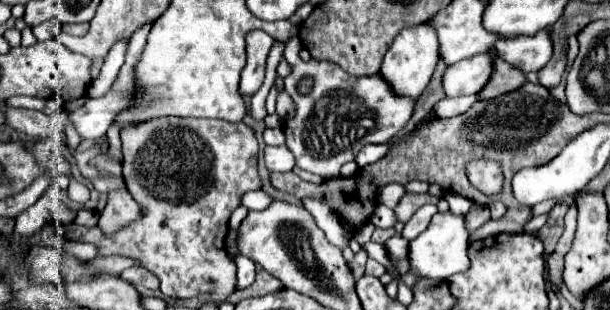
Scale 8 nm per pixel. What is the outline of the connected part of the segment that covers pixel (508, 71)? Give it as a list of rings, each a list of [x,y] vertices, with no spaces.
[[[491,49],[489,53],[493,53],[495,57],[495,73],[493,73],[493,81],[489,81],[489,85],[479,93],[481,99],[493,99],[493,97],[499,97],[499,95],[505,95],[505,93],[511,93],[519,87],[523,87],[527,83],[527,77],[523,71],[519,69],[513,69],[509,63],[501,61],[497,57],[497,51]]]

